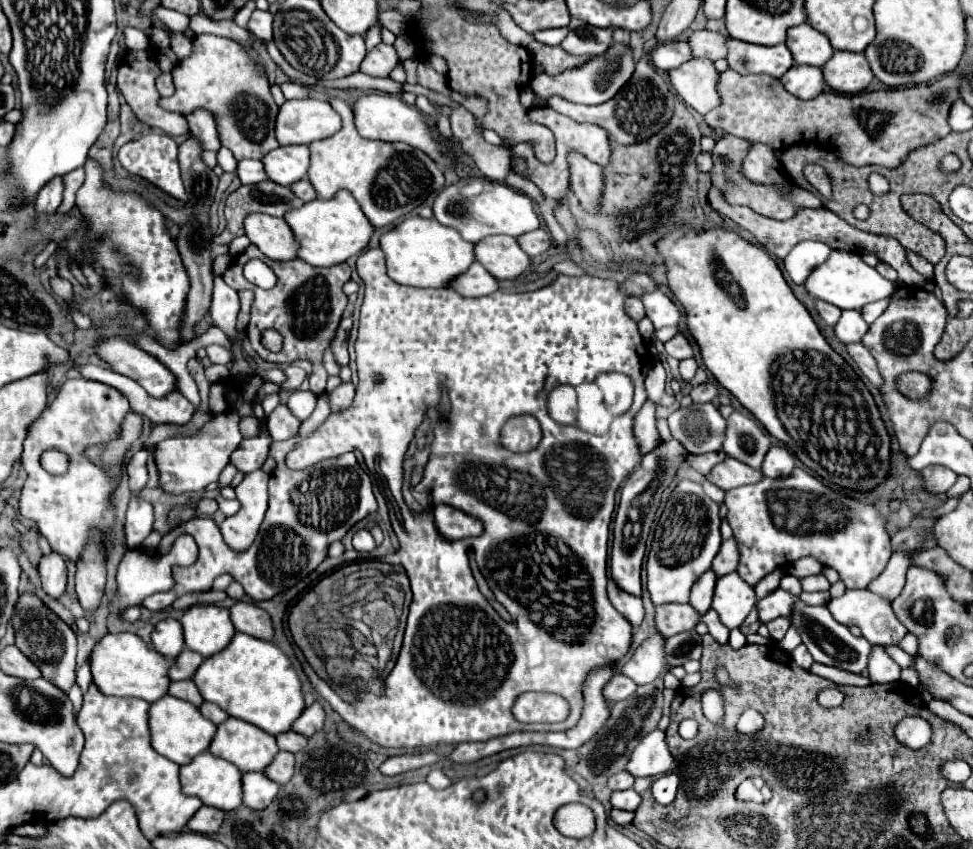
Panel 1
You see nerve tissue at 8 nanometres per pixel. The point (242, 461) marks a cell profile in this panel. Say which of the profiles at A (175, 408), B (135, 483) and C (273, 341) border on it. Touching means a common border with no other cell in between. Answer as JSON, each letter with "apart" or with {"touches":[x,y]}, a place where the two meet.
{"A":"apart","B":"apart","C":"apart"}

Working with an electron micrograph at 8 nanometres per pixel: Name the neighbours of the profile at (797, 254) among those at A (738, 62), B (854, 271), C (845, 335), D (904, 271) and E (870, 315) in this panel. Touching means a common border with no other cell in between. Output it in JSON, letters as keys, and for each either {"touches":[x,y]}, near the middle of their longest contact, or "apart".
{"A":"apart","B":{"touches":[818,266]},"C":"apart","D":{"touches":[812,240]},"E":"apart"}

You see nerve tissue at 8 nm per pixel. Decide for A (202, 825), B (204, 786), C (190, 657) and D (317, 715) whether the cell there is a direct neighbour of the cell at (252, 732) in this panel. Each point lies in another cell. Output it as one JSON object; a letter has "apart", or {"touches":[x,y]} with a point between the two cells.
{"A":"apart","B":{"touches":[225,760]},"C":"apart","D":"apart"}

